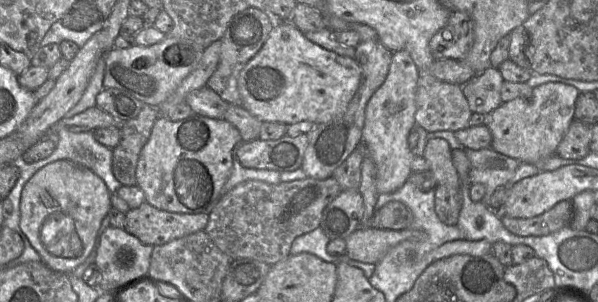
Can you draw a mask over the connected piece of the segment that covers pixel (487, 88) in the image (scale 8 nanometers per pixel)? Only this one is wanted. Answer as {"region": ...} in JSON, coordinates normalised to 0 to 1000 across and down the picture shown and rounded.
{"region":[[[824,219],[796,245],[773,281],[773,301],[791,374],[818,377],[833,358],[841,331],[838,291],[844,272],[836,235]]]}

